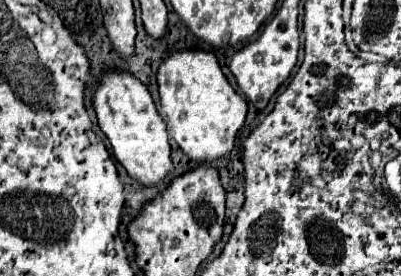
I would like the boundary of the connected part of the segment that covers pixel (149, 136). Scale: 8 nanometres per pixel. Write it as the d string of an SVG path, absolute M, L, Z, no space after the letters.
M109 69L105 79L95 91L93 107L101 131L107 135L115 159L127 169L127 173L145 187L161 183L171 171L171 145L165 121L155 109L155 103L147 87L129 73Z

